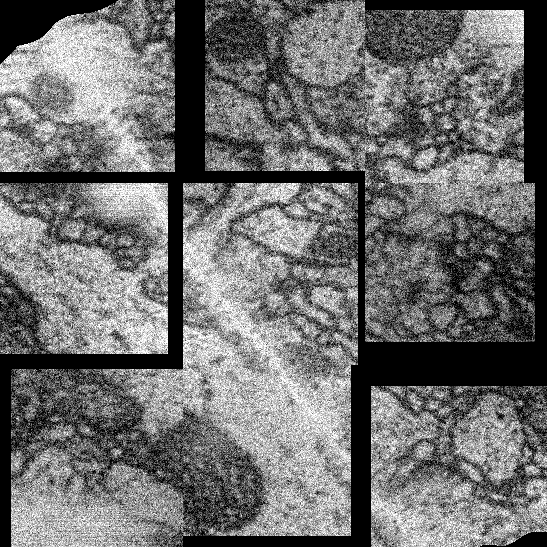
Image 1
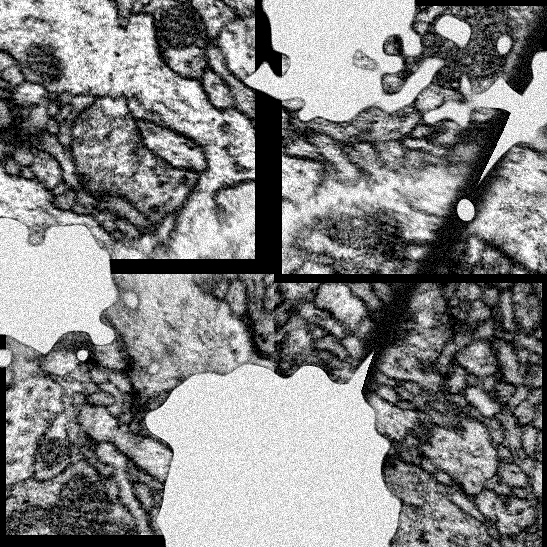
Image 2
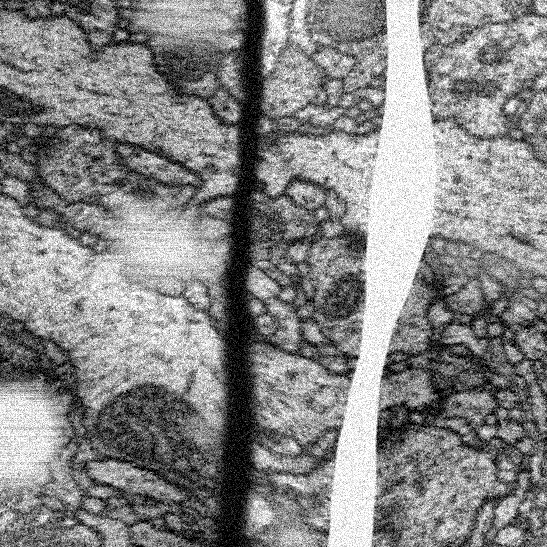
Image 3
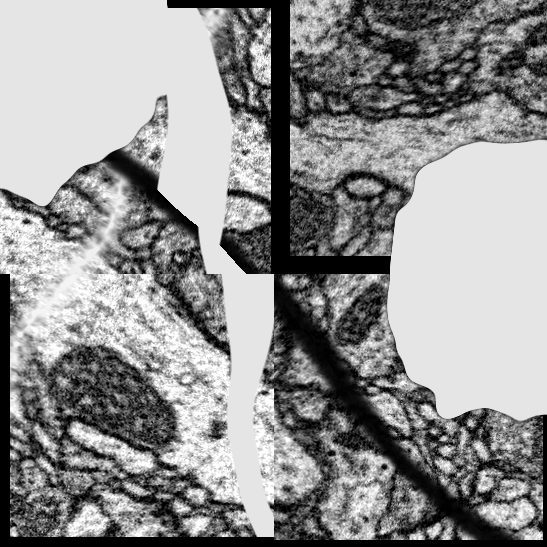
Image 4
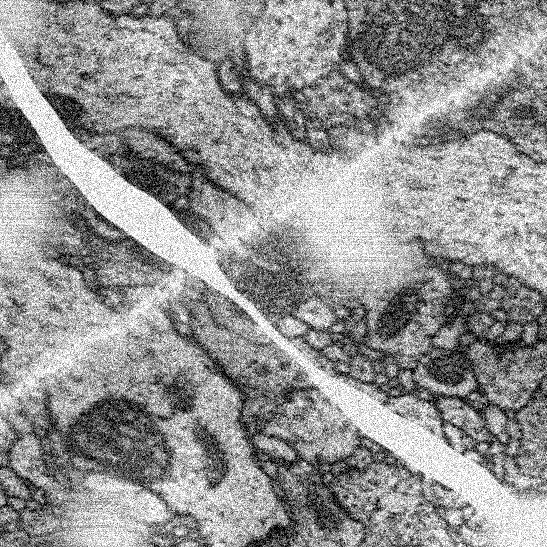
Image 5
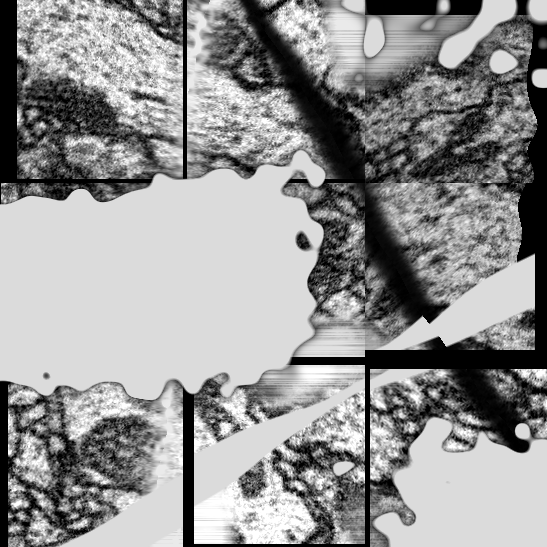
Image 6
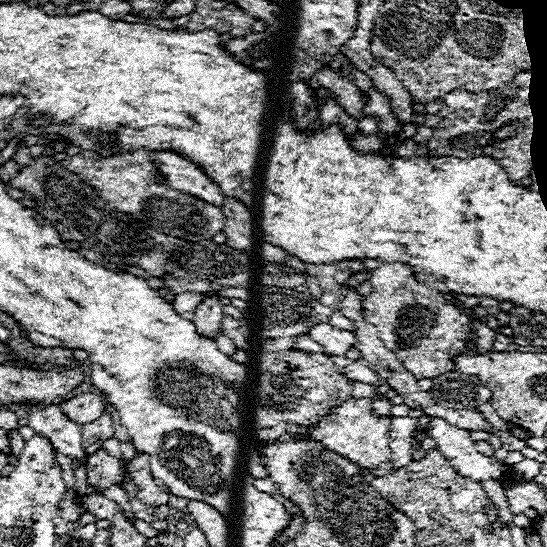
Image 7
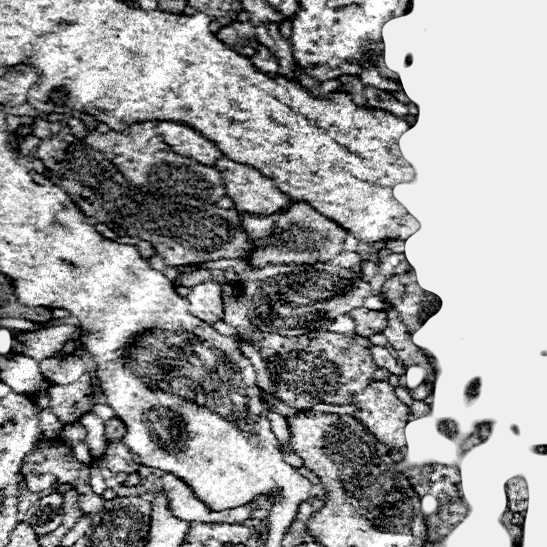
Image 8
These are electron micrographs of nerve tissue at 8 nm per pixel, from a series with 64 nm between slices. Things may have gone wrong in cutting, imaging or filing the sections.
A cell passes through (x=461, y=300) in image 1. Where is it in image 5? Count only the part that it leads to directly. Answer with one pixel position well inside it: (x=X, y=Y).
(x=479, y=322)

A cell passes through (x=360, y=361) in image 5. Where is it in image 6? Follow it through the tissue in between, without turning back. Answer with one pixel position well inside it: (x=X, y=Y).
(x=376, y=397)

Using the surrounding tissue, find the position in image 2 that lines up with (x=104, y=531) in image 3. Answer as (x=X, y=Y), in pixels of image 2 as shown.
(x=146, y=511)

